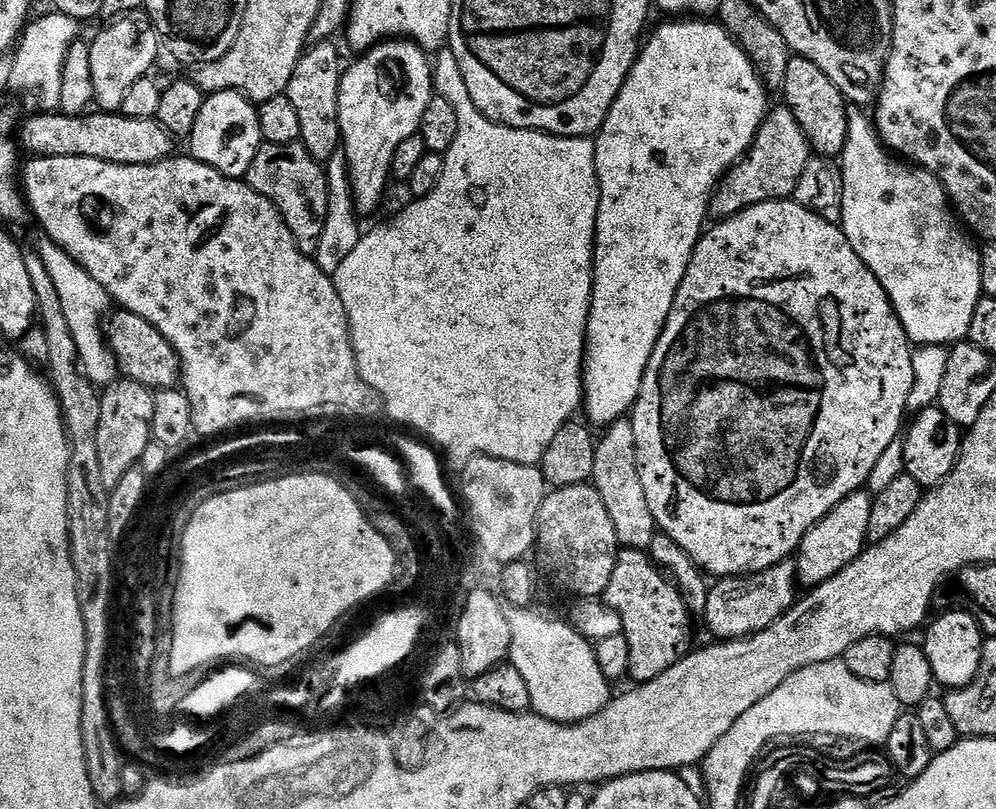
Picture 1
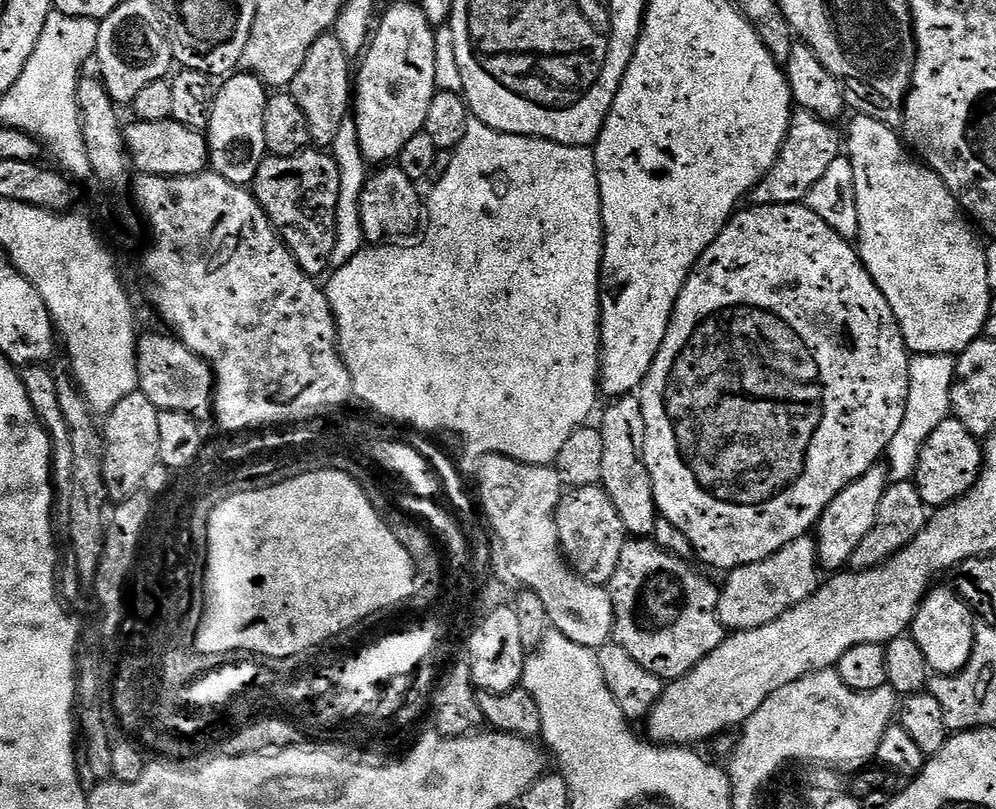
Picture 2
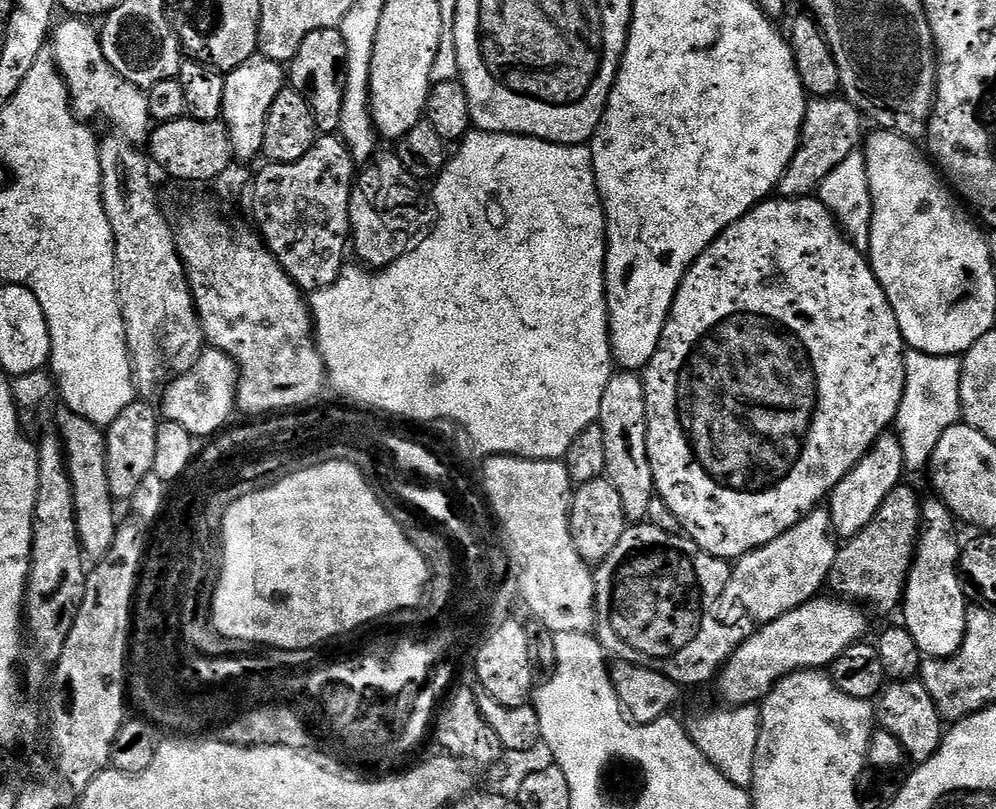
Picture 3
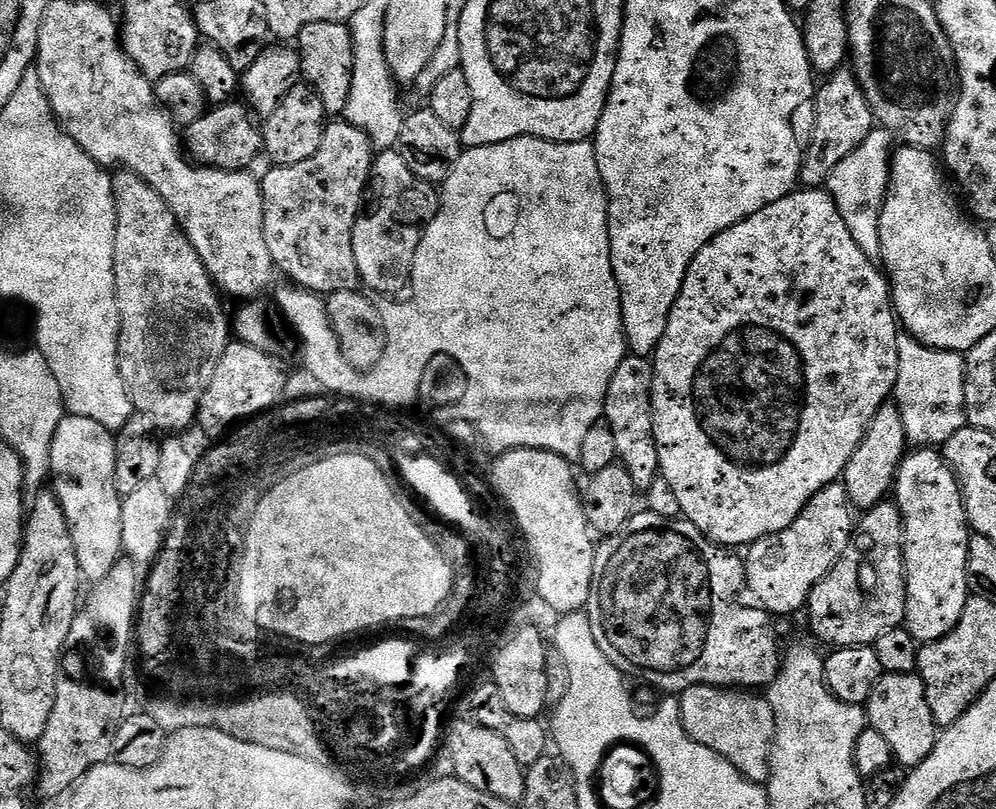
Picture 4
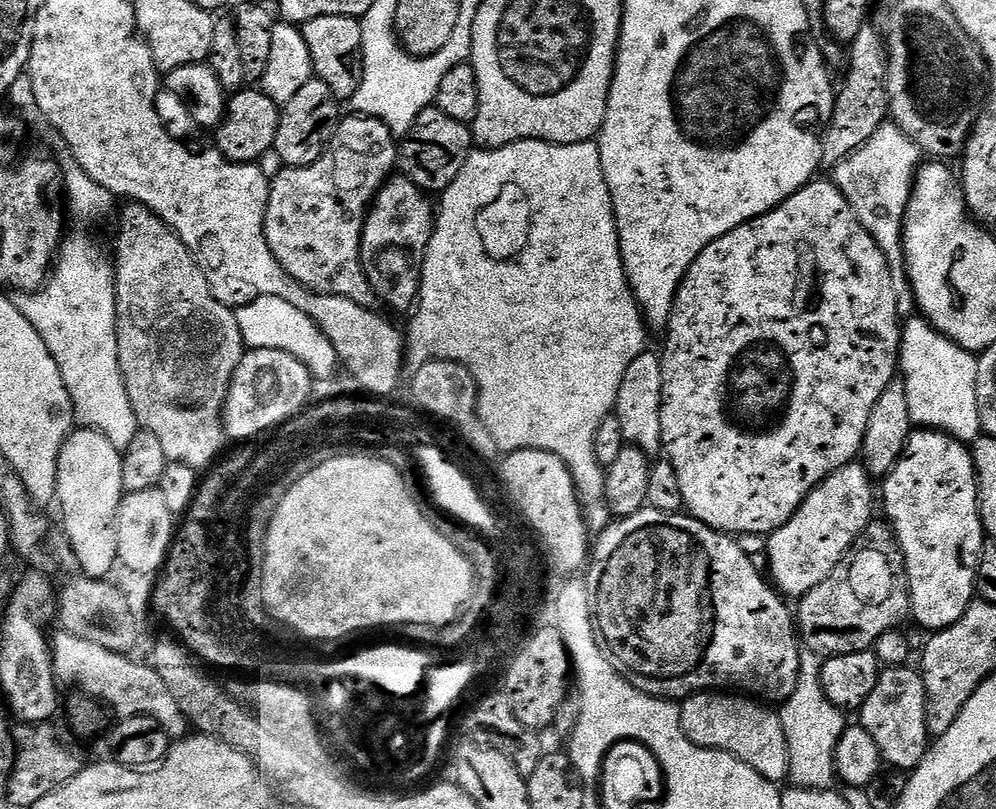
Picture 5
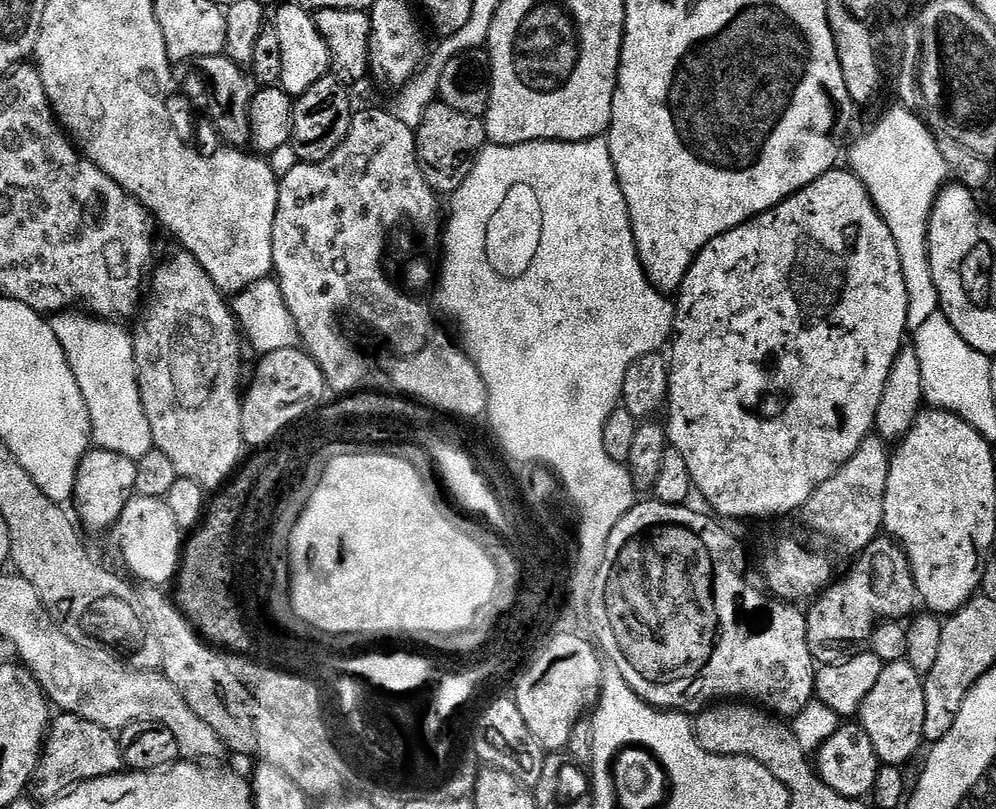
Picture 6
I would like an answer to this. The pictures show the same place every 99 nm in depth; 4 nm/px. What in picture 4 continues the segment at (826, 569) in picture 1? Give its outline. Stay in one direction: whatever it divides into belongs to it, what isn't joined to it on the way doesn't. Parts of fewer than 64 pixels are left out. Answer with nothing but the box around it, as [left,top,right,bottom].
[842,402,910,510]

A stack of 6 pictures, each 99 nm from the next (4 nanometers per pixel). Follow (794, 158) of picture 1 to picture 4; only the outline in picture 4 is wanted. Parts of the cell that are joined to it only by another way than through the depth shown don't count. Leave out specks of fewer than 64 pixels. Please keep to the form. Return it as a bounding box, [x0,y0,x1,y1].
[799,71,874,190]

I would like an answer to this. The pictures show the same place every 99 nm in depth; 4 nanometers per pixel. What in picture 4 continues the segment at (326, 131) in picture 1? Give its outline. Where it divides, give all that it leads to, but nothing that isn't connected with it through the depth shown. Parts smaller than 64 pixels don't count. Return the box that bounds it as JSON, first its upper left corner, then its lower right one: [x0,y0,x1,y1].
[298,22,355,117]

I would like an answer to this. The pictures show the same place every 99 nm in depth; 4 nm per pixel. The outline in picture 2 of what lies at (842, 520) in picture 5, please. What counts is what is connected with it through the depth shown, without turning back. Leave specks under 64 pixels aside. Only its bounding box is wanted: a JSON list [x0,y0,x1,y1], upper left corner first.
[716,535,822,632]

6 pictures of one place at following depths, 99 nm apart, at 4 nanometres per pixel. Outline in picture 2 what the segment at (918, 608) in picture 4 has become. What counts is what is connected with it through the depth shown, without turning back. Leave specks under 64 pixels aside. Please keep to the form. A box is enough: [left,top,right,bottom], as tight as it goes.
[910,587,977,676]

